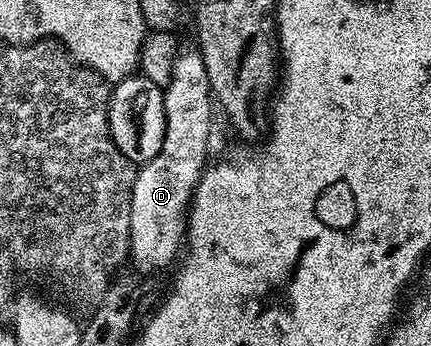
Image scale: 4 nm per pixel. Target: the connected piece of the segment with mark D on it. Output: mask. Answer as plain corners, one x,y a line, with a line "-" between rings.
184,48
179,52
175,60
171,82
163,89
163,106
167,114
165,115
165,139
161,143
161,151
152,161
142,162
141,168
136,172
135,182
133,183
133,199
131,200
131,248
129,250
129,257
132,262
135,260
136,266
134,265
134,268
140,274
146,275
146,273
153,272
154,269
163,269
175,256
175,260
180,256
181,246
185,241
185,218
189,212
191,197
195,194
195,184
199,182
199,177
203,174
204,168
209,161
209,158
207,158
207,144
211,141
211,105
213,109
213,94
211,92
211,84
209,83
209,75
205,71
203,56
199,53
198,48

